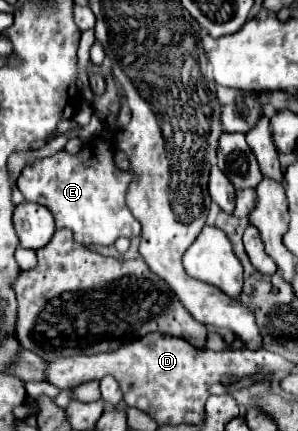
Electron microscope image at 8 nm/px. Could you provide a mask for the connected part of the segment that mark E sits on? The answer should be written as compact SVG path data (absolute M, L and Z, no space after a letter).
M95 137L87 143L83 143L83 147L77 155L71 155L65 149L61 149L53 157L45 157L47 161L37 161L31 165L31 169L25 169L19 177L19 189L25 197L25 201L39 203L39 205L47 207L55 217L57 229L69 229L73 233L73 239L79 245L85 245L85 247L113 245L119 237L133 239L141 233L141 225L129 213L129 207L125 203L125 193L127 193L127 187L131 181L131 173L117 169L115 161L113 161L113 153L115 153L113 141L107 141L103 137Z

